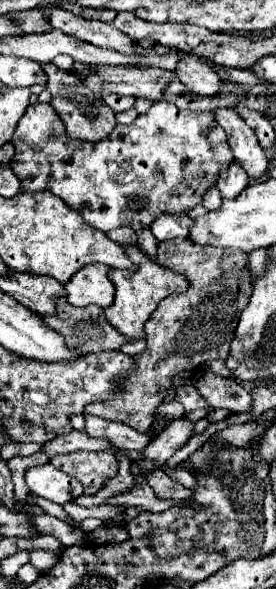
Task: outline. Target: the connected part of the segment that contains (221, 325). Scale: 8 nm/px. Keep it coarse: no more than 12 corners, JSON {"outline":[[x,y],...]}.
{"outline":[[158,242],[190,288],[146,322],[116,398],[84,414],[150,432],[174,374],[228,356],[252,294],[242,250]]}

